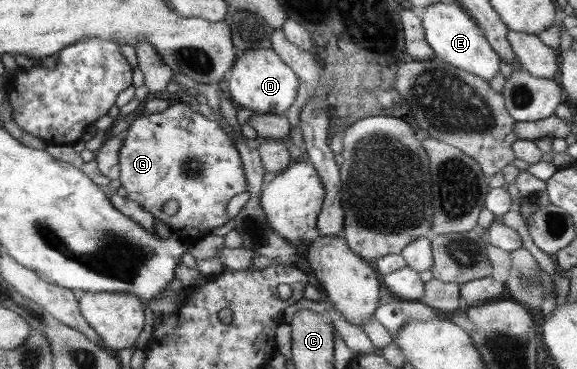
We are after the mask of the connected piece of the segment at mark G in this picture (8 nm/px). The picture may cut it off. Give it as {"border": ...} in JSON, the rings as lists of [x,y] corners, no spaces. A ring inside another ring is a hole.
{"border":[[[177,101],[160,113],[138,117],[124,133],[122,141],[118,157],[120,182],[129,200],[140,204],[154,218],[167,224],[189,245],[208,233],[222,232],[230,226],[226,206],[233,196],[246,191],[246,178],[239,151],[217,120],[194,111],[187,103]],[[167,200],[176,200],[179,204],[172,216],[163,211]]]}

